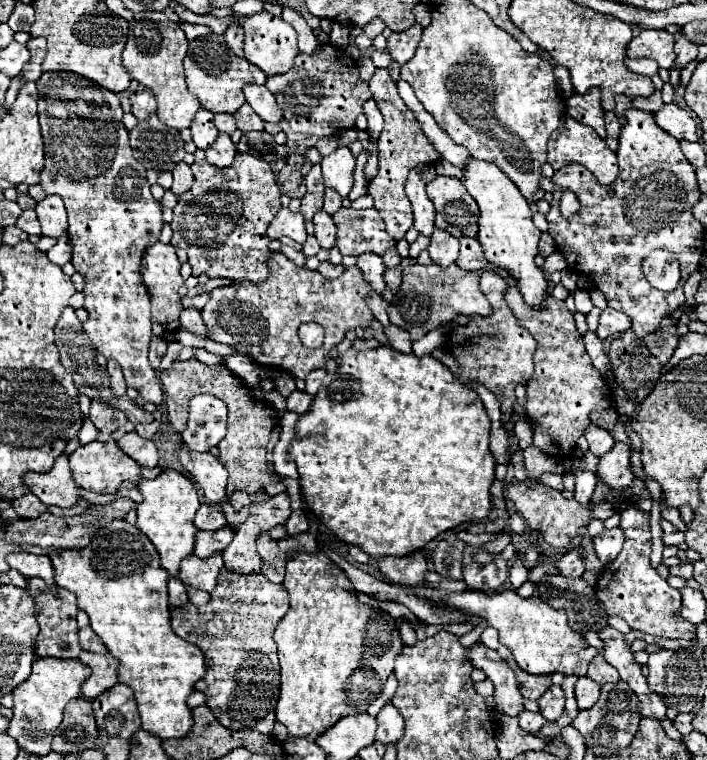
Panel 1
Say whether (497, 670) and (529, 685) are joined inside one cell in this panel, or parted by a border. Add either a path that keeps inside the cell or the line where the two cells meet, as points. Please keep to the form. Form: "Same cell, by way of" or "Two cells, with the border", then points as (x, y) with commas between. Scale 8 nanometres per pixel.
Two cells, with the border (506, 659), (509, 668), (514, 672), (517, 686), (519, 687), (519, 690), (521, 691), (521, 694), (523, 695), (524, 699)

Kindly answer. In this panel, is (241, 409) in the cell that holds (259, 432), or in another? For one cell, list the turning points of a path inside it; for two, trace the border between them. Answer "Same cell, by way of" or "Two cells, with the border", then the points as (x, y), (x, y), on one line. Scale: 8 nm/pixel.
Same cell, by way of (251, 419)

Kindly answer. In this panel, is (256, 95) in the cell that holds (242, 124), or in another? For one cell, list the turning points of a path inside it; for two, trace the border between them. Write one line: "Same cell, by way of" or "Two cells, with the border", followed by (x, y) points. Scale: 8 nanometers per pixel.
Two cells, with the border (246, 103), (249, 103), (249, 106), (251, 106), (251, 108), (266, 123)

